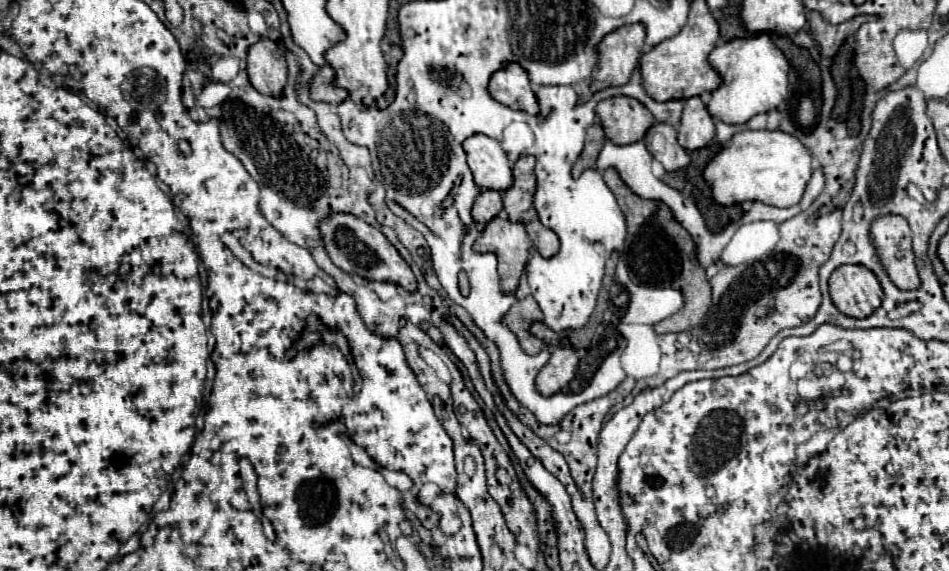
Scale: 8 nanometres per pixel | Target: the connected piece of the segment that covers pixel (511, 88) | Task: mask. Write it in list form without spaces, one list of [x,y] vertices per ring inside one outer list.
[[[518,64],[506,66],[506,70],[498,70],[492,74],[488,90],[494,100],[512,108],[524,110],[528,114],[538,114],[538,102],[534,92],[530,90],[528,74]]]

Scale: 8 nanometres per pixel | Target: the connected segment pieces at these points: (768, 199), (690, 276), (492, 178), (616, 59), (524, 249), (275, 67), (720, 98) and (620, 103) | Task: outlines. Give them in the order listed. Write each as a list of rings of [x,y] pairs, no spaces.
[[[744,130],[708,162],[704,180],[712,190],[714,202],[722,206],[742,202],[764,202],[778,208],[788,208],[800,202],[806,182],[810,180],[812,154],[800,140],[780,130]]]
[[[608,168],[602,176],[626,216],[628,234],[626,234],[626,244],[624,244],[624,262],[628,266],[630,278],[636,284],[656,286],[656,288],[676,288],[676,290],[684,292],[684,306],[676,314],[654,324],[654,330],[658,334],[684,332],[690,326],[700,324],[702,316],[710,308],[710,284],[706,280],[704,268],[696,260],[696,246],[694,246],[690,234],[682,228],[680,222],[674,220],[674,216],[666,204],[662,204],[658,200],[642,200],[642,198],[634,196],[630,192],[630,188],[620,180],[620,176],[614,168]]]
[[[474,134],[464,142],[464,152],[478,188],[506,192],[512,186],[512,170],[498,140]]]
[[[628,24],[602,38],[602,42],[596,46],[598,64],[592,76],[596,90],[622,86],[630,80],[630,74],[642,54],[644,36],[646,32],[642,24]]]
[[[504,216],[492,218],[480,238],[474,242],[474,252],[492,252],[498,256],[500,288],[504,294],[514,294],[528,262],[532,242],[522,222],[510,222]]]
[[[264,38],[248,48],[248,76],[262,94],[282,94],[286,84],[286,60],[282,48]]]
[[[768,34],[724,42],[712,50],[708,62],[720,74],[722,84],[712,92],[712,100],[706,108],[712,118],[726,124],[744,124],[756,114],[766,114],[778,108],[790,96],[790,64],[786,56],[772,44]]]
[[[614,96],[596,106],[596,116],[614,144],[632,144],[644,138],[646,130],[654,124],[654,116],[634,98]]]

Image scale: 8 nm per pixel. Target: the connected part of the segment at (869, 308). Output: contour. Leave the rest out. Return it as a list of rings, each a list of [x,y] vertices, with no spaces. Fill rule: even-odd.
[[[844,264],[830,276],[830,298],[842,314],[868,318],[882,304],[884,292],[872,270],[862,264]]]

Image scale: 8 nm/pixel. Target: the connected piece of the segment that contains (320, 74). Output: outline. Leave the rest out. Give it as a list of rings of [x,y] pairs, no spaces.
[[[324,64],[310,82],[310,98],[316,102],[328,102],[332,106],[338,106],[348,98],[348,92],[334,86],[334,70]]]

